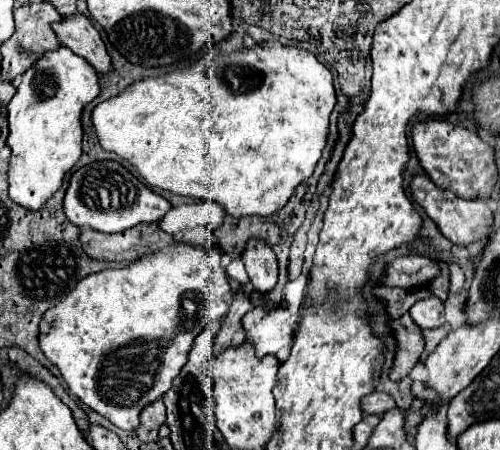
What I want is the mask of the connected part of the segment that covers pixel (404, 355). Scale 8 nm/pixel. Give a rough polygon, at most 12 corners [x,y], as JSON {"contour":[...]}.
{"contour":[[409,314],[391,322],[397,356],[391,380],[407,378],[419,362],[425,338]]}

